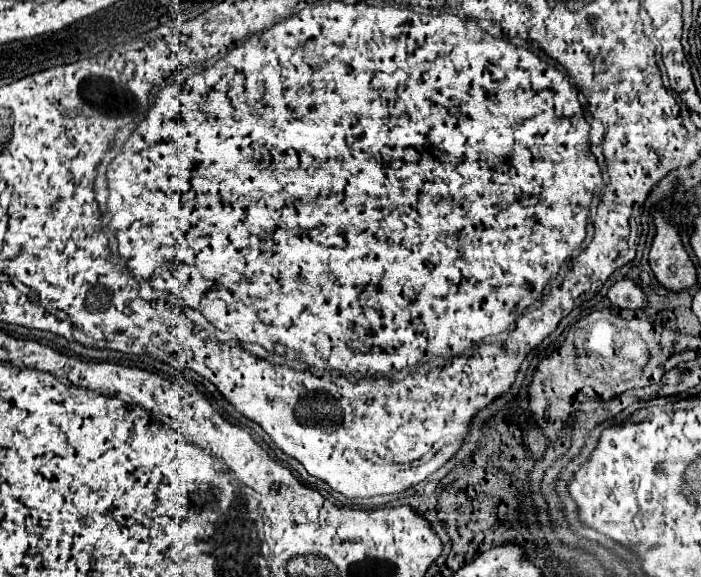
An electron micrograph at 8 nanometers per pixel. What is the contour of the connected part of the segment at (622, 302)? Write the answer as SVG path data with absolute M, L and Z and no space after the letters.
M619 279L607 293L607 299L619 311L641 311L647 305L647 295L639 283L631 279Z

